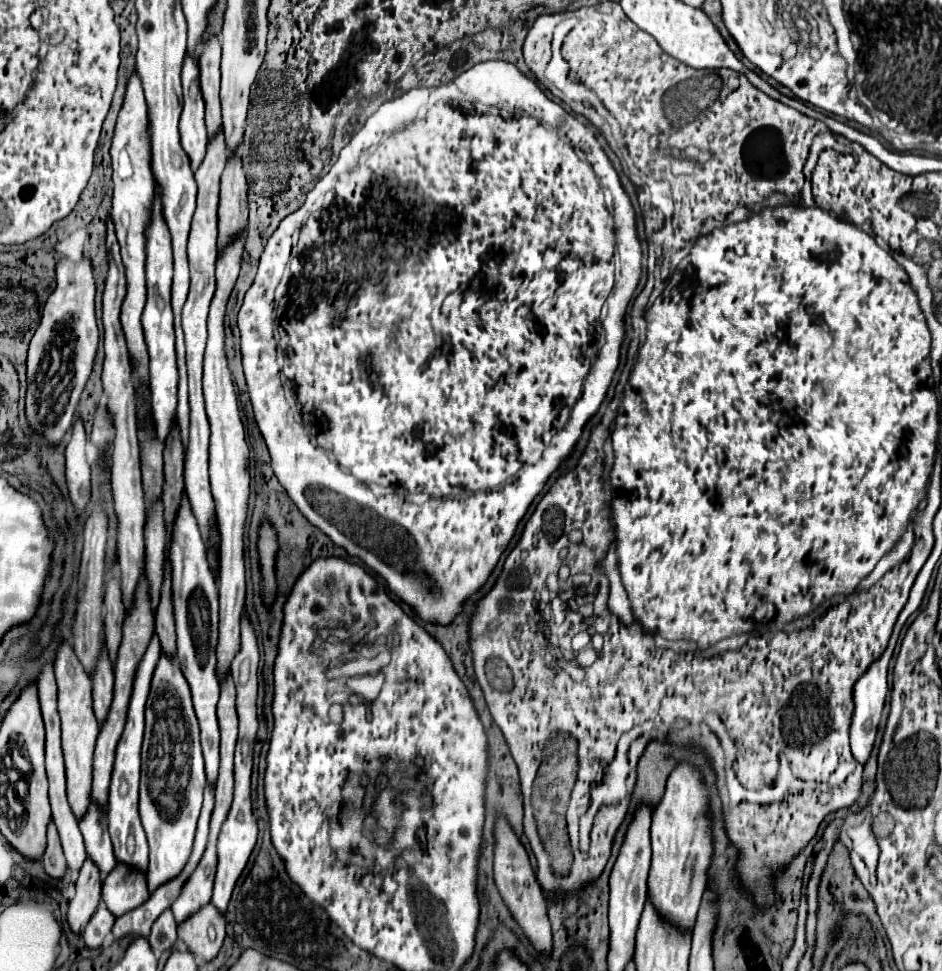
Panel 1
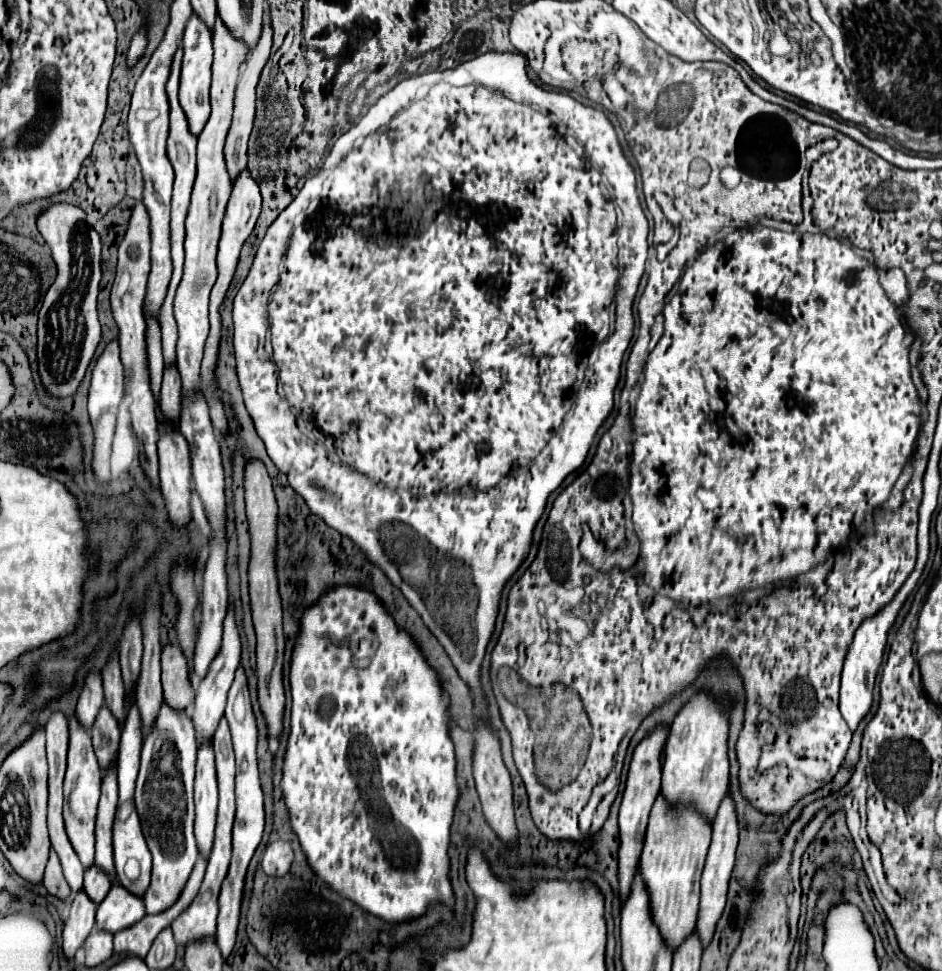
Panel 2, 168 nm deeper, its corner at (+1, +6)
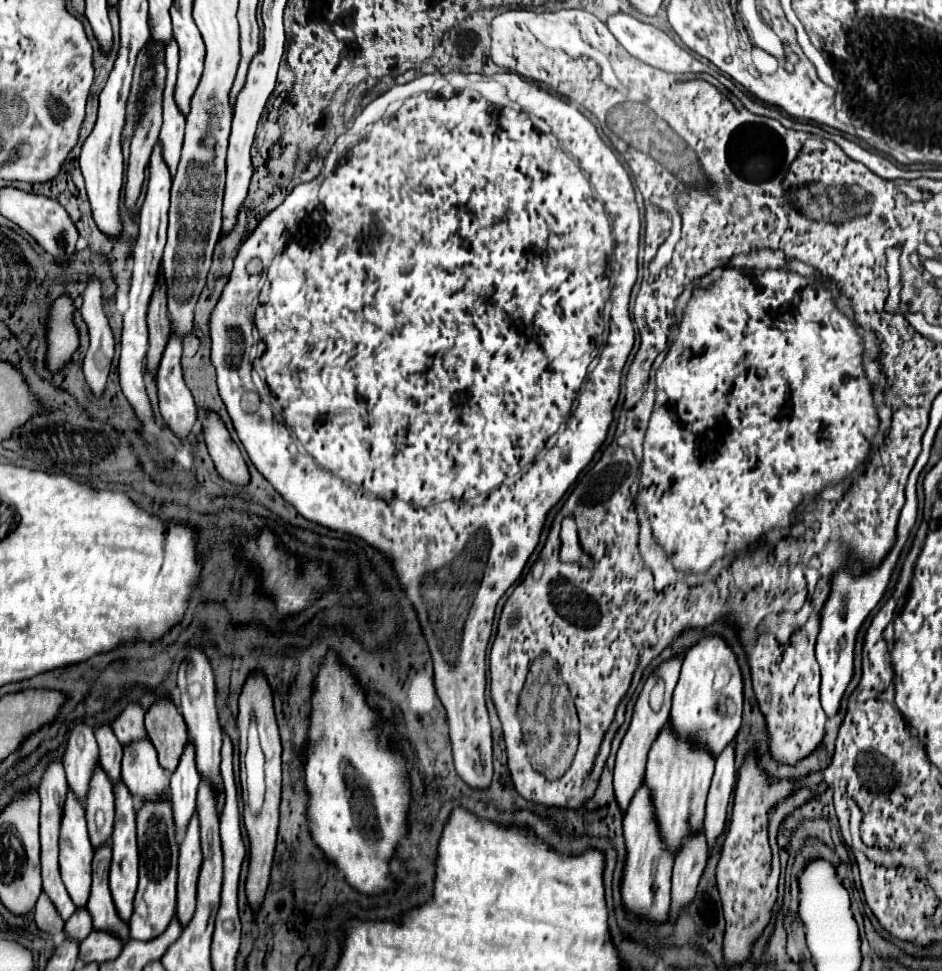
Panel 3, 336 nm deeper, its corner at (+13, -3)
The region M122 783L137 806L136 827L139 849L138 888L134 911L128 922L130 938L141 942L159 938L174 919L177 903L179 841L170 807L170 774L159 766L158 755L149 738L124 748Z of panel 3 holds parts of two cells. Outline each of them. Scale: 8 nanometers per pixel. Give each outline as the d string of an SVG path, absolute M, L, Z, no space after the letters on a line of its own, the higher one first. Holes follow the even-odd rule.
M149 738L124 748L121 772L122 783L137 806L169 801L170 774L159 766Z
M170 802L139 805L136 827L139 849L138 888L128 927L131 939L149 942L150 939L159 938L166 931L176 913L180 846L174 830Z

